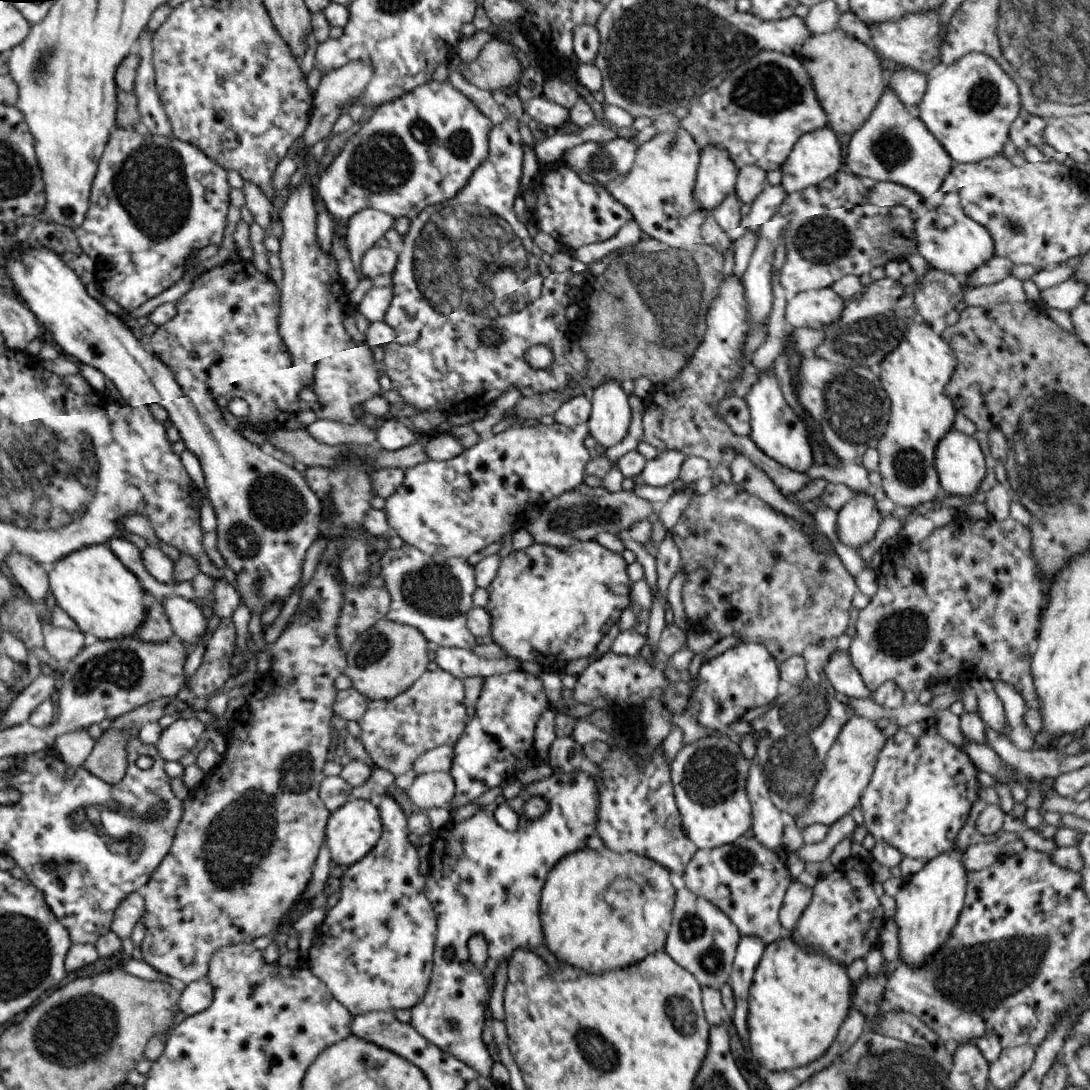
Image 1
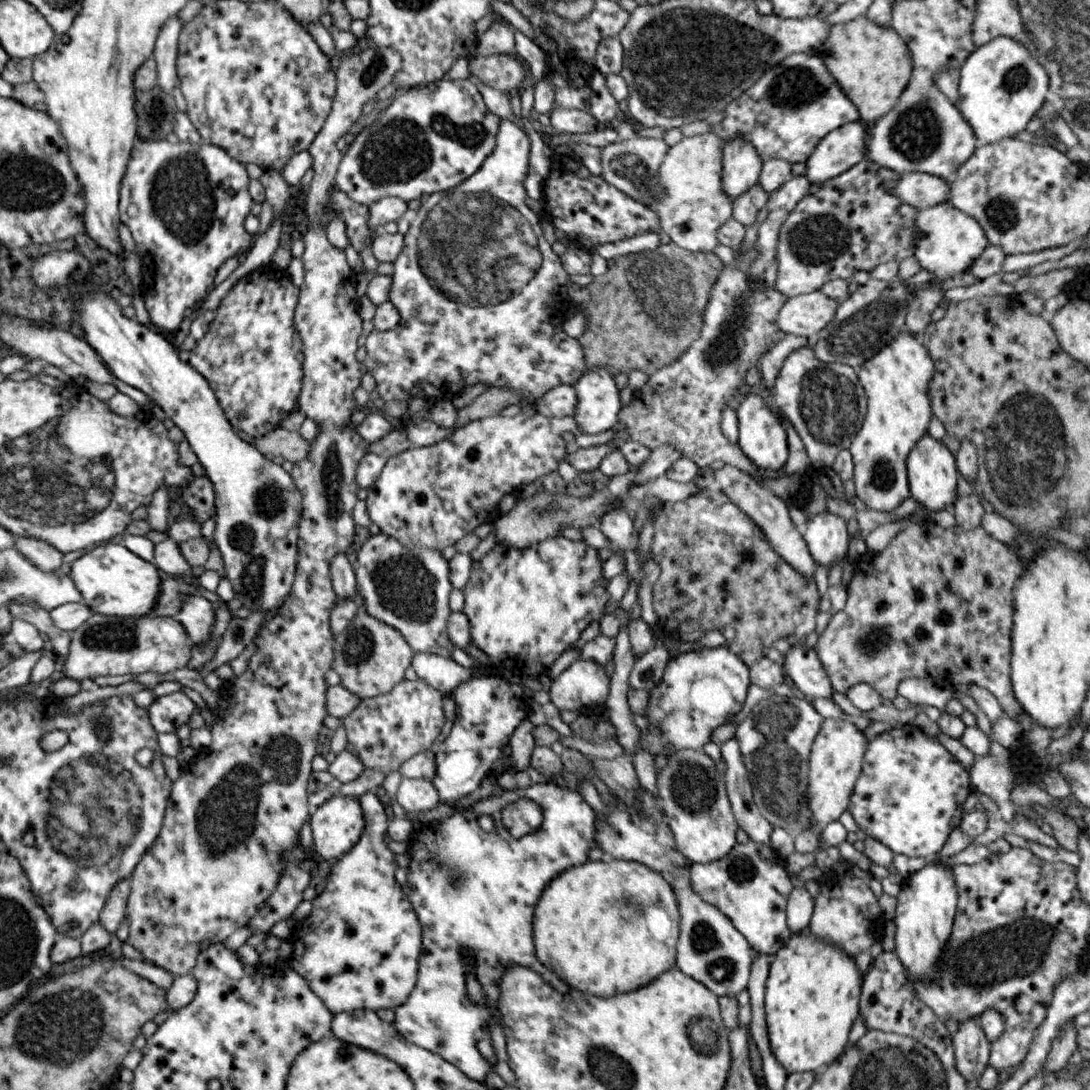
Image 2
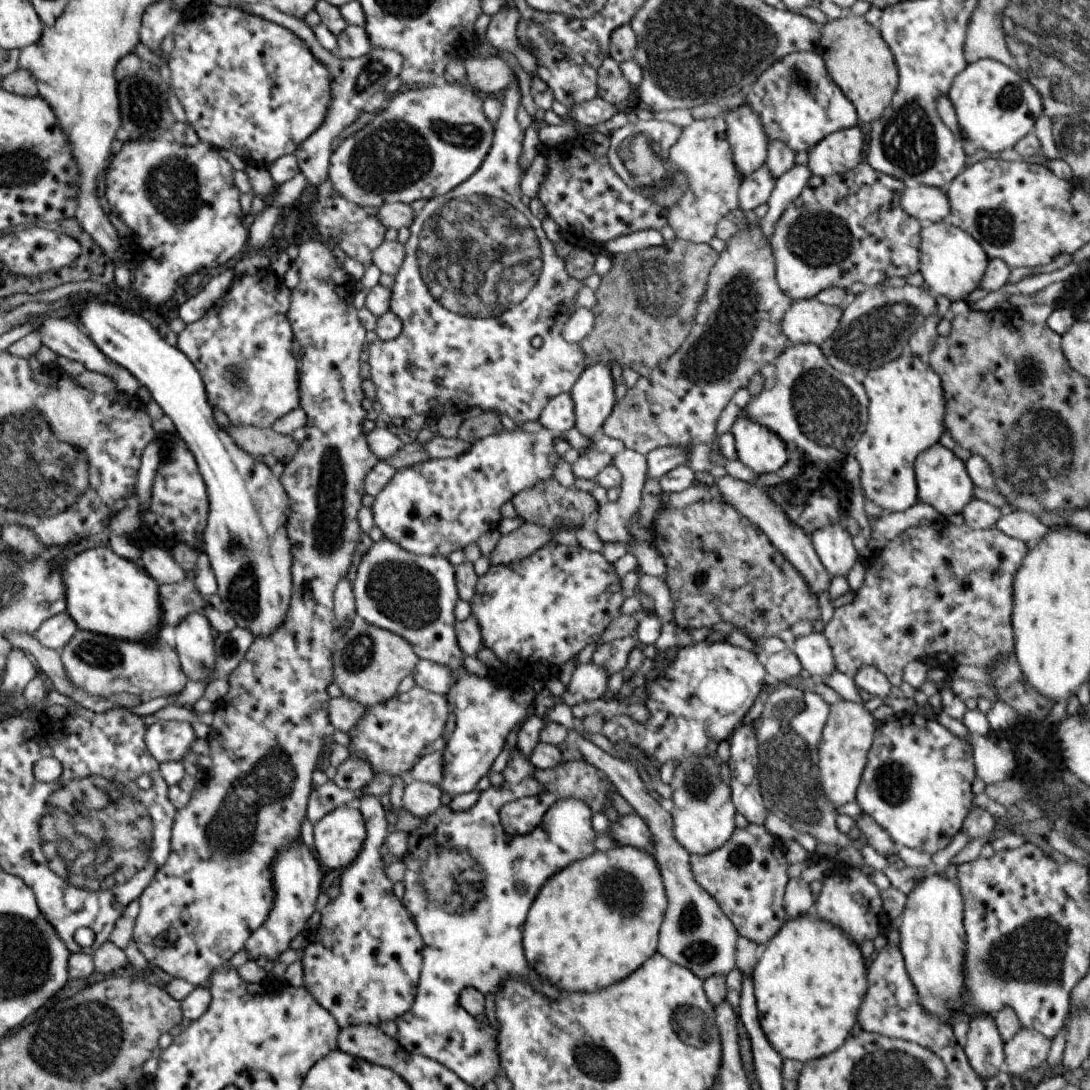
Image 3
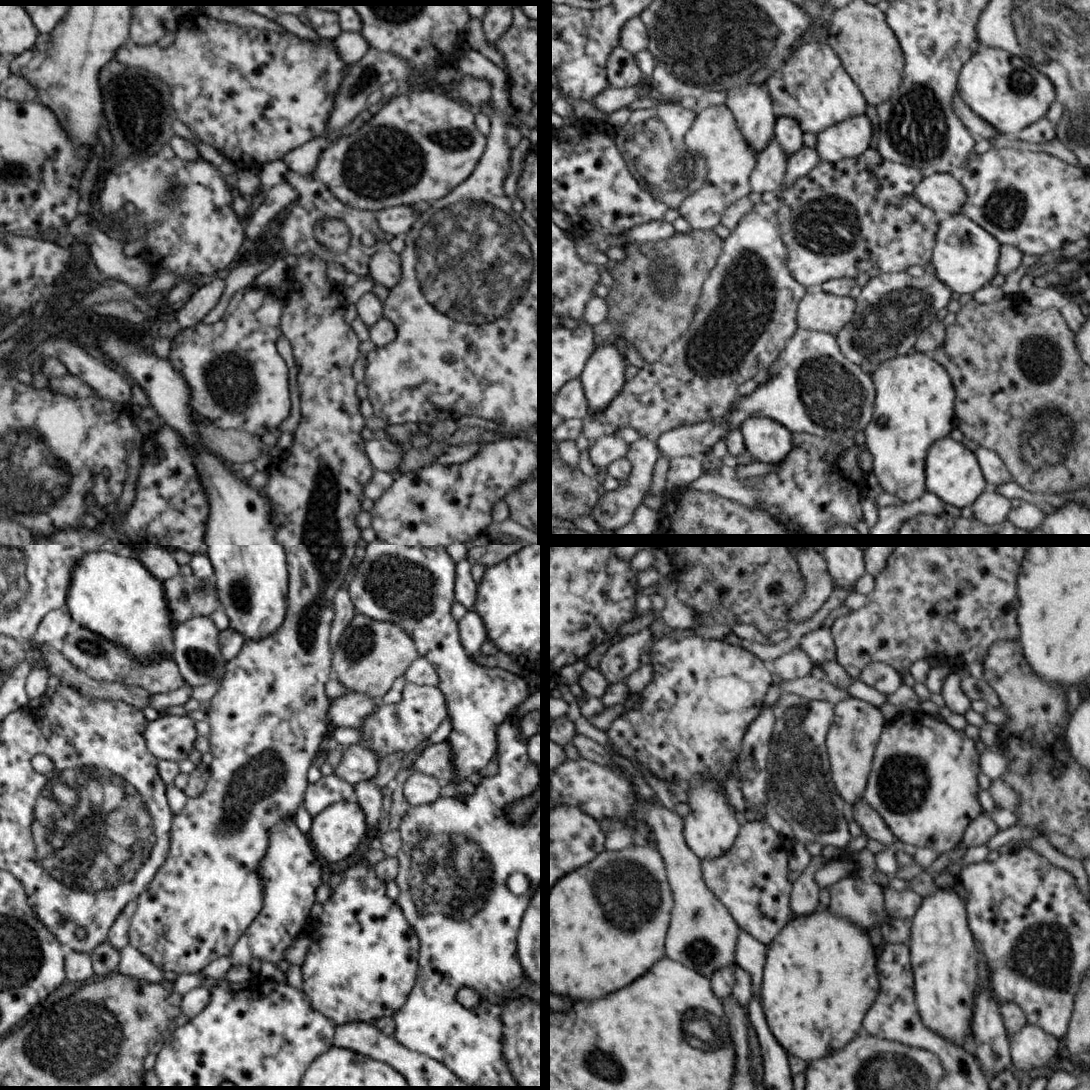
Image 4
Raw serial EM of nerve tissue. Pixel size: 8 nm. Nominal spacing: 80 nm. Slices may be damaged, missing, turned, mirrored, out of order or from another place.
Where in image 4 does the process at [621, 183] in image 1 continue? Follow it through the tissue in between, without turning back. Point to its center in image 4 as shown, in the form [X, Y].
[730, 159]

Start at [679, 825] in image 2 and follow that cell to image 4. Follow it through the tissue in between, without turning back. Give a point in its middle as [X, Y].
[711, 830]

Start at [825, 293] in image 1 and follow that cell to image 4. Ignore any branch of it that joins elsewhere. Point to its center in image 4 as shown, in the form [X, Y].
[821, 311]

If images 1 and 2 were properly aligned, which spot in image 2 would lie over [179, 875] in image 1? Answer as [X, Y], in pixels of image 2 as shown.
[164, 857]

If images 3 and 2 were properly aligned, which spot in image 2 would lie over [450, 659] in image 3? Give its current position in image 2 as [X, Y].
[449, 655]

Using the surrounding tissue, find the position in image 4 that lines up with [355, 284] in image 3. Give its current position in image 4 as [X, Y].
[346, 290]

